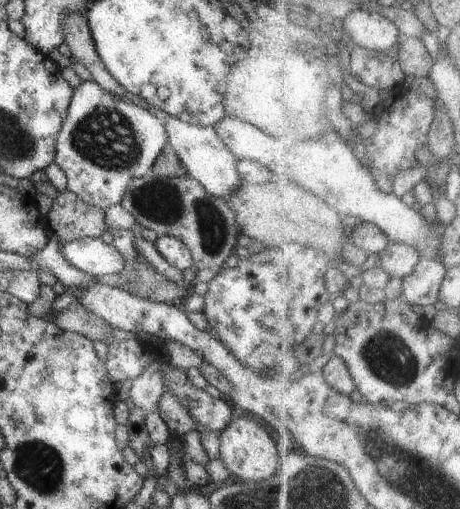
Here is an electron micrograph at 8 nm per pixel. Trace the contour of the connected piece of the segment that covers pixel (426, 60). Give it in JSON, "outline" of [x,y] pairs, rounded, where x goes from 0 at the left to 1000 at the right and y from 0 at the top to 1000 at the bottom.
{"outline":[[[876,73],[870,86],[870,118],[889,153],[935,151],[948,126],[943,110],[913,73]]]}

